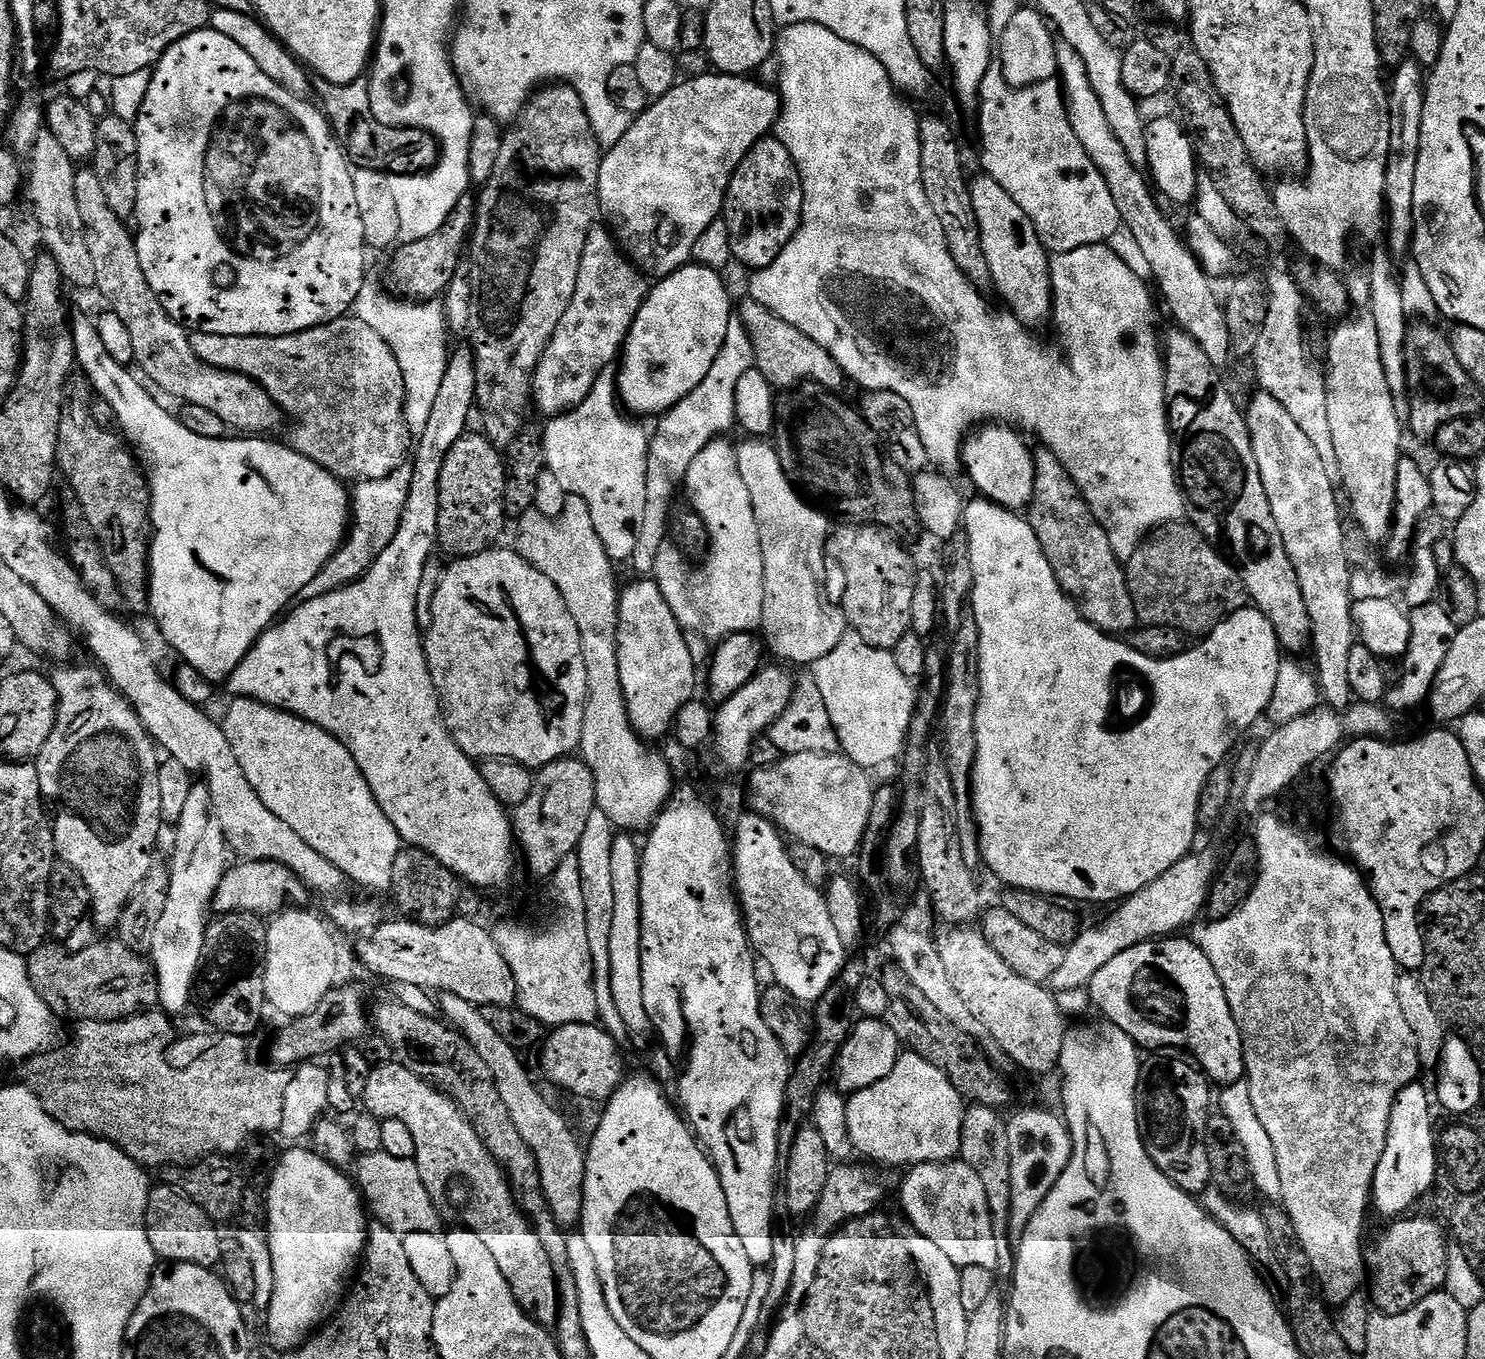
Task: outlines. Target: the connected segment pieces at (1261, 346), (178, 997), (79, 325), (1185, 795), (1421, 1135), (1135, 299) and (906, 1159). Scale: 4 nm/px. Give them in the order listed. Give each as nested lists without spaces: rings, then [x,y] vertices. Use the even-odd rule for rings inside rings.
[[[1291,271],[1272,272],[1269,276],[1266,276],[1266,283],[1268,286],[1268,313],[1264,319],[1264,327],[1260,330],[1258,346],[1250,357],[1251,363],[1256,363],[1256,376],[1260,379],[1259,387],[1274,398],[1278,398],[1278,402],[1282,402],[1282,406],[1286,406],[1290,418],[1294,418],[1294,422],[1298,422],[1302,434],[1306,434],[1306,438],[1310,438],[1310,443],[1314,445],[1314,450],[1318,450],[1322,462],[1326,465],[1326,474],[1330,474],[1333,482],[1339,481],[1340,467],[1338,466],[1338,458],[1334,454],[1334,437],[1330,434],[1326,376],[1321,369],[1320,372],[1316,369],[1316,364],[1312,361],[1311,354],[1308,353],[1308,340],[1304,337],[1306,297],[1299,286],[1296,285],[1296,280]]]
[[[202,782],[196,785],[184,796],[180,804],[180,817],[176,820],[176,841],[172,844],[172,864],[167,865],[170,878],[170,890],[166,898],[166,910],[162,910],[162,918],[154,930],[154,938],[150,949],[152,967],[156,970],[156,981],[160,991],[159,1007],[167,1015],[176,1018],[179,1012],[184,1012],[194,1000],[194,985],[196,983],[196,971],[202,958],[202,946],[204,935],[210,923],[208,908],[213,905],[216,890],[226,869],[229,867],[230,849],[224,841],[222,825],[218,823],[218,817],[214,814],[214,801],[210,798],[210,790]]]
[[[73,315],[70,323],[79,371],[91,384],[93,393],[113,407],[116,415],[115,423],[118,425],[123,439],[135,449],[139,459],[145,465],[147,465],[146,463],[152,464],[152,476],[150,472],[150,583],[146,588],[147,611],[150,613],[151,619],[155,620],[159,626],[164,643],[175,655],[177,652],[181,656],[182,659],[180,660],[185,665],[193,667],[198,674],[211,682],[227,681],[232,672],[242,662],[242,658],[246,658],[246,654],[252,649],[256,639],[272,627],[277,617],[299,597],[307,583],[314,578],[314,574],[318,574],[318,570],[322,566],[326,566],[326,562],[330,562],[330,558],[344,543],[350,532],[349,489],[347,492],[344,489],[347,487],[337,476],[330,474],[322,466],[318,466],[318,462],[310,462],[310,458],[298,454],[294,449],[289,448],[287,443],[275,444],[272,438],[236,438],[240,440],[225,438],[215,440],[214,438],[202,438],[198,434],[190,434],[190,430],[186,430],[186,426],[182,426],[180,419],[173,413],[171,416],[140,385],[141,377],[131,367],[114,362],[114,358],[110,358],[110,353],[107,352],[106,346],[96,329],[96,321],[91,315],[89,317]]]
[[[925,470],[915,473],[912,481],[912,489],[914,490],[914,502],[916,503],[916,518],[919,527],[926,528],[937,541],[943,542],[949,540],[952,536],[959,533],[960,523],[964,520],[964,528],[962,528],[963,535],[970,538],[970,562],[974,566],[974,586],[972,587],[972,595],[970,597],[970,612],[975,616],[978,622],[978,630],[980,631],[980,697],[978,698],[978,718],[976,719],[976,733],[978,734],[978,742],[976,743],[976,761],[974,762],[974,770],[972,771],[972,815],[976,818],[976,826],[980,834],[980,858],[983,867],[989,868],[998,879],[1004,883],[1008,888],[1021,888],[1027,892],[1038,892],[1041,896],[1051,896],[1053,898],[1063,898],[1065,901],[1073,902],[1072,900],[1089,900],[1092,904],[1108,904],[1111,900],[1113,902],[1121,902],[1127,899],[1128,896],[1134,895],[1142,890],[1143,887],[1148,886],[1154,882],[1156,878],[1165,874],[1170,867],[1174,866],[1184,856],[1189,855],[1193,851],[1192,843],[1196,840],[1196,832],[1198,833],[1198,798],[1202,794],[1202,786],[1206,782],[1206,778],[1210,778],[1210,774],[1215,768],[1221,767],[1222,762],[1228,756],[1228,751],[1236,744],[1236,739],[1255,722],[1259,716],[1263,717],[1268,711],[1268,703],[1274,694],[1274,686],[1278,682],[1278,670],[1280,669],[1280,662],[1282,659],[1282,649],[1274,626],[1270,626],[1270,622],[1264,615],[1251,606],[1238,610],[1238,614],[1234,614],[1230,618],[1226,618],[1226,622],[1222,622],[1217,626],[1213,632],[1209,632],[1207,636],[1199,641],[1197,648],[1189,647],[1186,651],[1179,655],[1169,655],[1166,662],[1154,662],[1149,656],[1137,656],[1136,652],[1127,643],[1124,644],[1123,639],[1113,638],[1109,633],[1100,632],[1093,624],[1086,622],[1080,616],[1080,611],[1076,609],[1076,605],[1064,595],[1064,592],[1058,586],[1058,582],[1054,578],[1054,570],[1050,570],[1050,562],[1046,562],[1046,554],[1042,554],[1042,546],[1038,546],[1038,538],[1034,538],[1034,530],[1027,522],[1027,519],[1019,511],[1003,508],[998,506],[992,500],[985,500],[983,498],[975,498],[964,508],[964,500],[960,497],[960,492],[951,484],[947,475],[941,474],[936,470]],[[1122,665],[1130,665],[1134,670],[1138,670],[1146,677],[1150,677],[1152,681],[1157,683],[1157,697],[1159,704],[1155,710],[1154,715],[1148,716],[1148,721],[1135,734],[1130,734],[1126,738],[1117,738],[1111,732],[1103,732],[1102,730],[1102,710],[1104,709],[1104,681],[1106,674],[1112,669]]]
[[[1417,1082],[1406,1086],[1394,1102],[1394,1110],[1390,1114],[1390,1130],[1386,1138],[1386,1150],[1382,1154],[1382,1162],[1378,1164],[1378,1170],[1374,1174],[1372,1183],[1372,1204],[1374,1212],[1387,1218],[1400,1218],[1411,1213],[1412,1208],[1424,1195],[1433,1191],[1436,1183],[1436,1170],[1438,1167],[1438,1136],[1432,1133],[1432,1104],[1430,1092]]]
[[[789,24],[781,27],[774,52],[778,60],[780,56],[778,91],[781,102],[774,136],[782,142],[782,146],[786,146],[786,150],[790,150],[790,158],[794,158],[804,191],[804,205],[794,238],[790,238],[782,254],[778,254],[778,258],[774,258],[770,266],[759,269],[753,275],[756,277],[752,280],[751,299],[762,302],[766,310],[778,314],[778,318],[790,322],[790,326],[798,326],[798,330],[802,330],[806,338],[814,338],[814,342],[818,342],[818,346],[822,346],[822,350],[829,352],[834,362],[838,362],[851,383],[853,380],[854,383],[861,384],[861,389],[869,392],[893,392],[906,398],[906,402],[910,402],[910,410],[914,410],[914,422],[918,422],[918,434],[922,434],[922,446],[926,446],[928,459],[941,473],[953,474],[952,472],[961,471],[965,439],[973,429],[985,422],[999,422],[1004,426],[1019,426],[1021,429],[1029,428],[1036,432],[1039,443],[1049,448],[1054,458],[1058,458],[1058,462],[1062,462],[1066,474],[1070,474],[1074,486],[1078,486],[1094,518],[1098,518],[1100,525],[1107,530],[1110,546],[1114,546],[1117,558],[1121,562],[1134,558],[1134,550],[1138,550],[1138,546],[1152,529],[1179,521],[1183,517],[1180,515],[1184,508],[1186,512],[1184,493],[1172,458],[1172,431],[1168,428],[1162,336],[1159,331],[1156,333],[1153,289],[1148,289],[1140,281],[1139,274],[1108,244],[1091,244],[1078,250],[1055,253],[1050,263],[1056,340],[1060,343],[1060,348],[1043,348],[1039,338],[1031,336],[1028,333],[1031,331],[1017,316],[1007,310],[992,312],[991,306],[984,301],[985,293],[975,288],[966,278],[966,274],[958,270],[954,258],[950,258],[946,234],[942,234],[942,225],[934,215],[930,198],[926,198],[926,190],[922,190],[918,115],[916,116],[914,109],[908,108],[909,101],[897,93],[896,87],[886,74],[886,66],[882,66],[882,62],[878,62],[874,54],[854,46],[854,42],[846,42],[846,38],[838,38],[834,30],[826,30],[826,26],[817,24]]]
[[[915,1050],[900,1055],[894,1070],[882,1082],[851,1093],[847,1104],[849,1140],[860,1156],[903,1169],[918,1164],[947,1164],[960,1155],[966,1101],[950,1078]]]

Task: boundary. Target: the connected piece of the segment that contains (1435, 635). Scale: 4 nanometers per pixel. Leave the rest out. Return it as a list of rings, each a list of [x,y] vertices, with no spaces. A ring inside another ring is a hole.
[[[1438,602],[1420,605],[1411,609],[1411,636],[1409,646],[1402,657],[1402,674],[1396,684],[1389,687],[1385,693],[1385,705],[1391,710],[1406,710],[1419,703],[1422,704],[1432,690],[1438,670],[1441,669],[1449,650],[1452,648],[1453,638],[1457,634],[1457,626],[1447,609]]]

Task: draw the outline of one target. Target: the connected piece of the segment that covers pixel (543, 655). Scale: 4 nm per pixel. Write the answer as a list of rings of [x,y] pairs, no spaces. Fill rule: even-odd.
[[[493,547],[476,556],[456,558],[444,572],[444,577],[436,584],[436,593],[432,596],[432,625],[423,633],[424,653],[430,670],[430,678],[440,695],[440,706],[444,710],[444,721],[458,746],[466,755],[479,762],[490,758],[513,760],[525,764],[527,768],[539,770],[555,760],[571,757],[580,747],[582,738],[582,718],[586,710],[586,662],[582,658],[582,638],[578,634],[578,625],[574,622],[558,586],[546,578],[530,562],[520,557],[520,553],[511,547]]]

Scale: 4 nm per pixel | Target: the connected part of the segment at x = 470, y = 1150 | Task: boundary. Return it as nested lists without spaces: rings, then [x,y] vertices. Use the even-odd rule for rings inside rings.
[[[393,1062],[373,1067],[370,1082],[366,1082],[362,1103],[365,1104],[363,1107],[366,1112],[376,1116],[381,1122],[385,1120],[406,1122],[410,1134],[414,1134],[418,1174],[422,1174],[426,1194],[430,1194],[441,1217],[445,1221],[453,1220],[451,1222],[453,1225],[469,1228],[474,1234],[478,1234],[478,1238],[482,1238],[490,1254],[494,1254],[494,1262],[498,1262],[498,1270],[506,1274],[506,1282],[510,1282],[510,1290],[516,1296],[522,1310],[537,1324],[555,1325],[560,1313],[560,1292],[556,1288],[556,1275],[550,1258],[546,1258],[546,1250],[542,1250],[542,1242],[538,1242],[538,1234],[532,1229],[528,1217],[520,1211],[504,1169],[486,1150],[482,1138],[478,1138],[474,1126],[452,1101],[452,1097],[445,1096],[440,1089],[427,1084],[425,1080],[418,1078],[398,1062]]]

